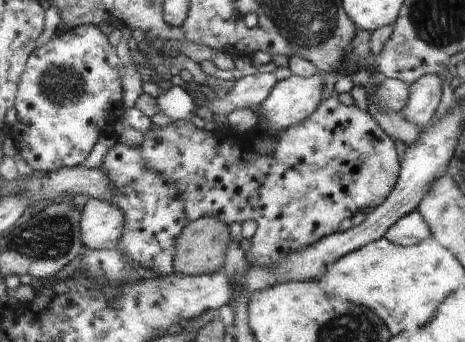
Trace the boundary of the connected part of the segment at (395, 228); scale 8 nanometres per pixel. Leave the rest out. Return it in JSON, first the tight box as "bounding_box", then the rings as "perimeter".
{"bounding_box":[383,210,431,246],"perimeter":[[[418,210],[394,223],[383,237],[397,245],[414,246],[431,237],[431,228]]]}

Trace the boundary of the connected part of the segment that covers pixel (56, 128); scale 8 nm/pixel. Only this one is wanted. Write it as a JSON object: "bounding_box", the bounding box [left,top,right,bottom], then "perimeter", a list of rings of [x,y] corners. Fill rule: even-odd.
{"bounding_box":[11,24,124,172],"perimeter":[[[86,24],[66,29],[62,27],[57,29],[48,42],[36,48],[28,59],[27,70],[20,80],[16,99],[18,121],[11,132],[18,152],[26,164],[35,172],[54,172],[60,168],[82,165],[92,146],[100,140],[100,136],[106,134],[106,128],[124,114],[122,76],[124,64],[118,58],[116,48],[96,25]]]}

